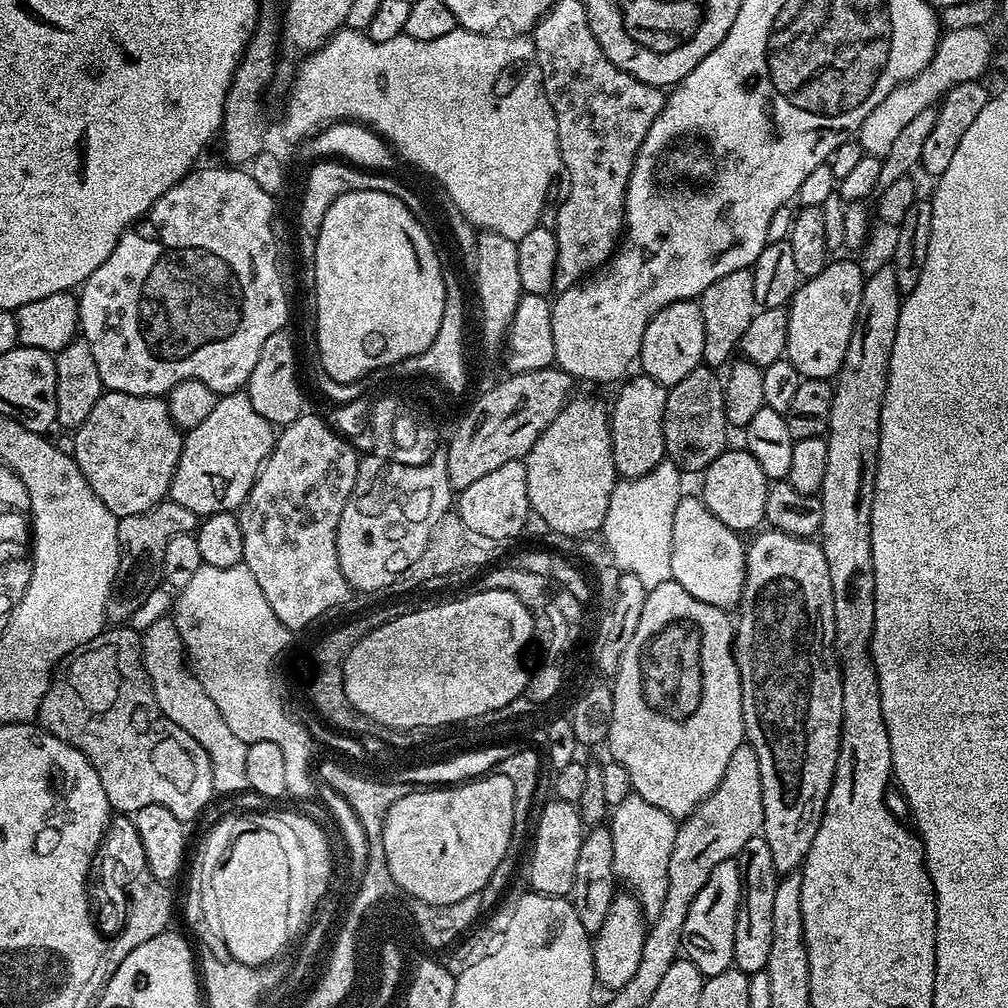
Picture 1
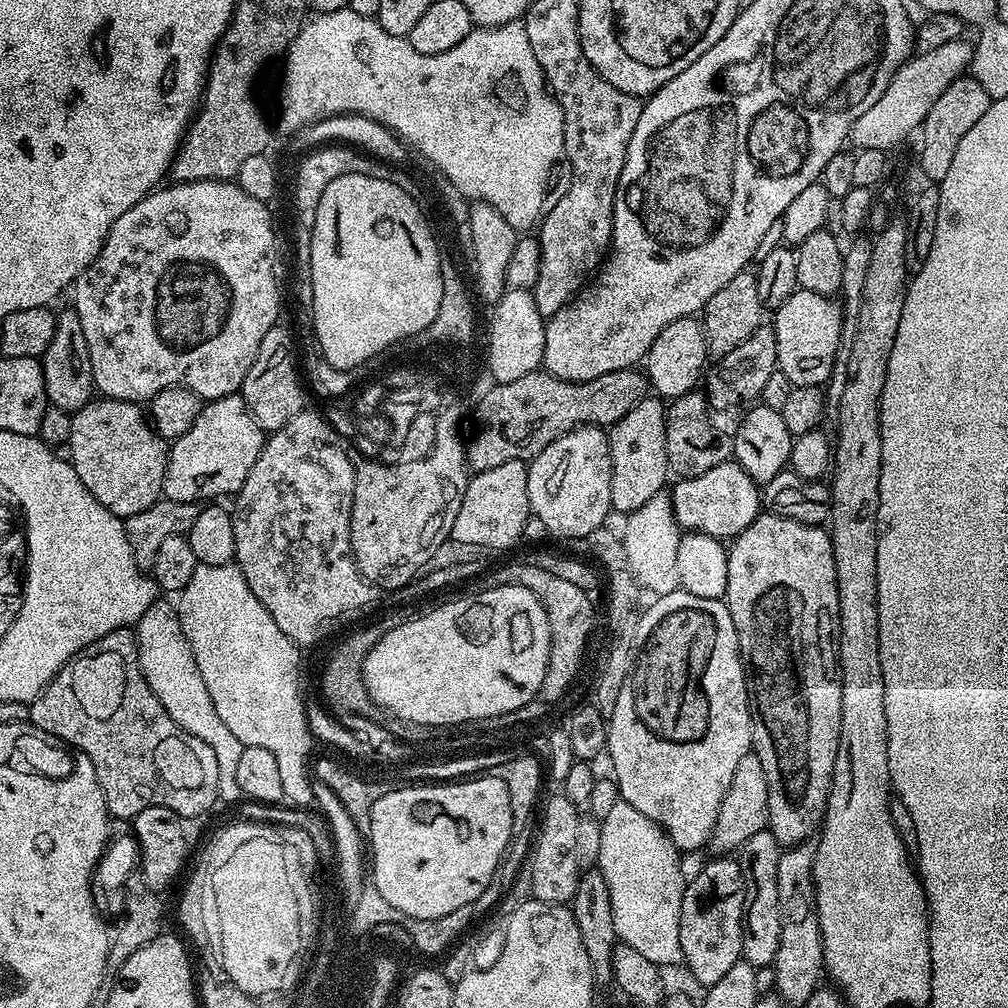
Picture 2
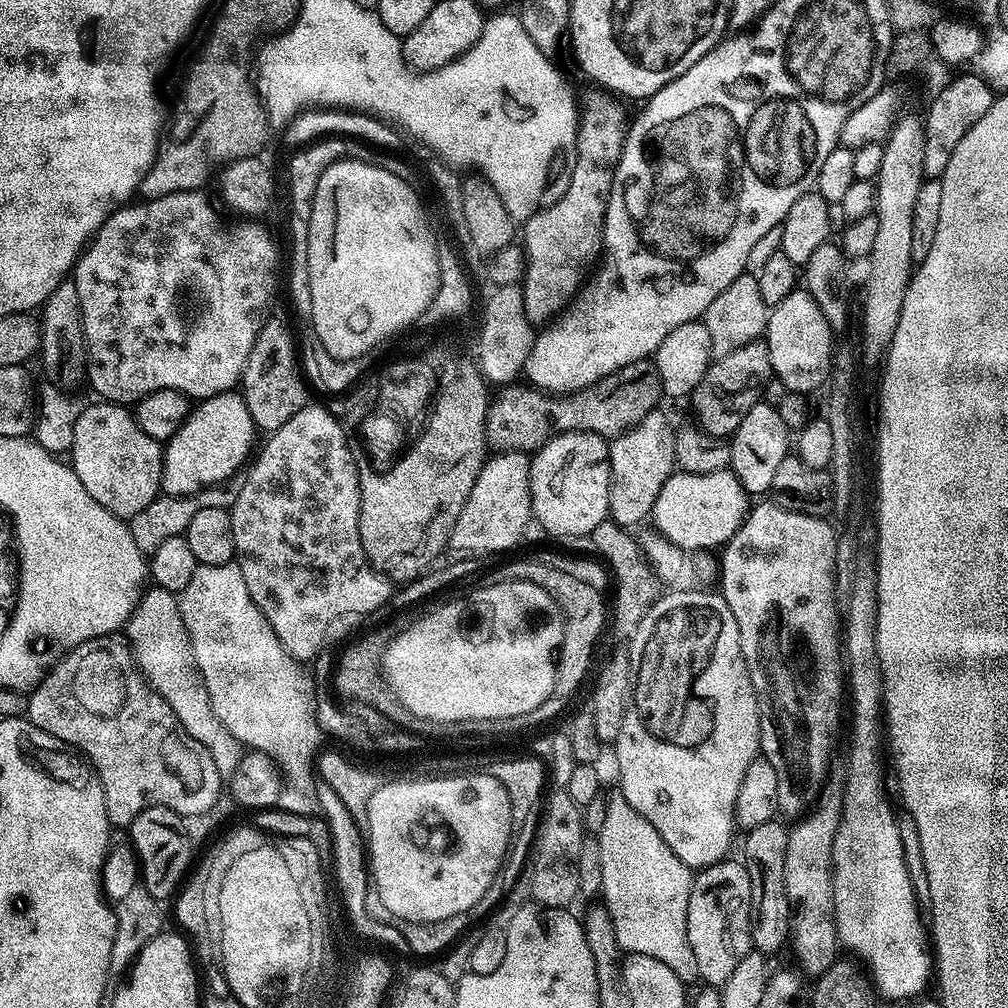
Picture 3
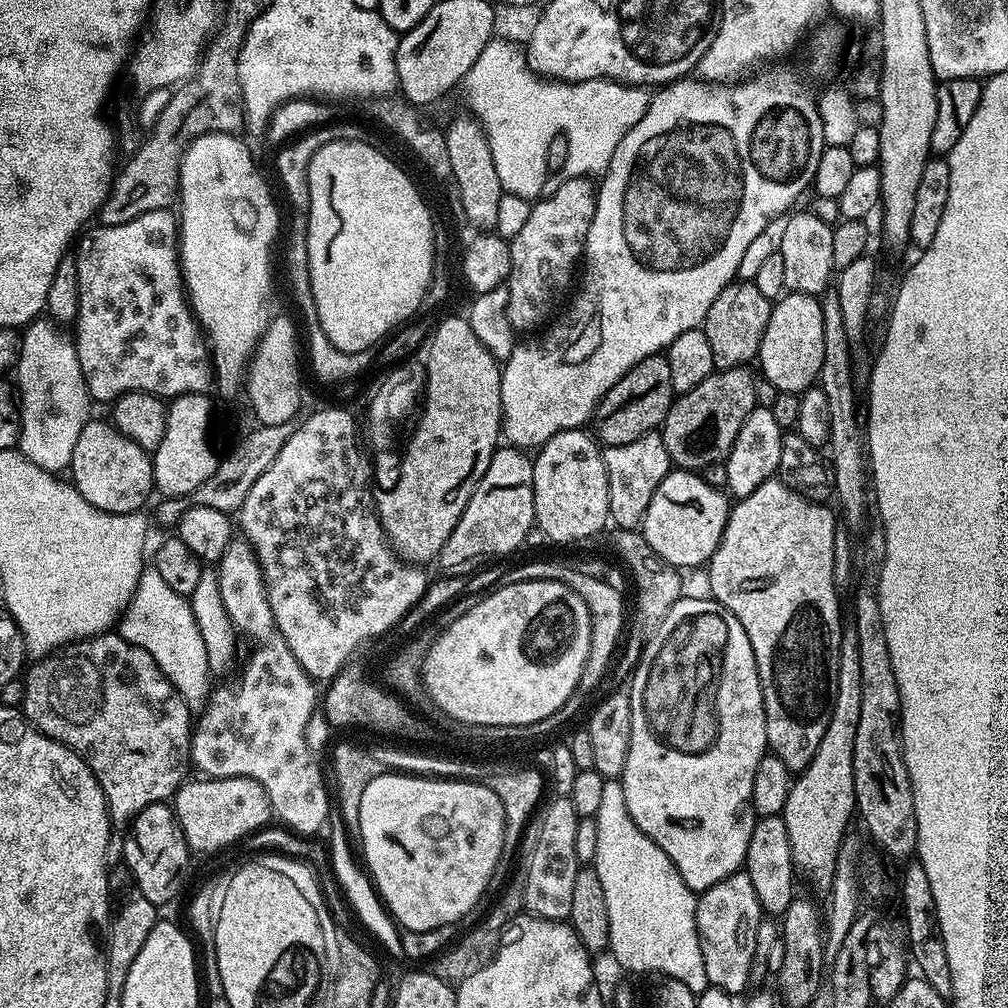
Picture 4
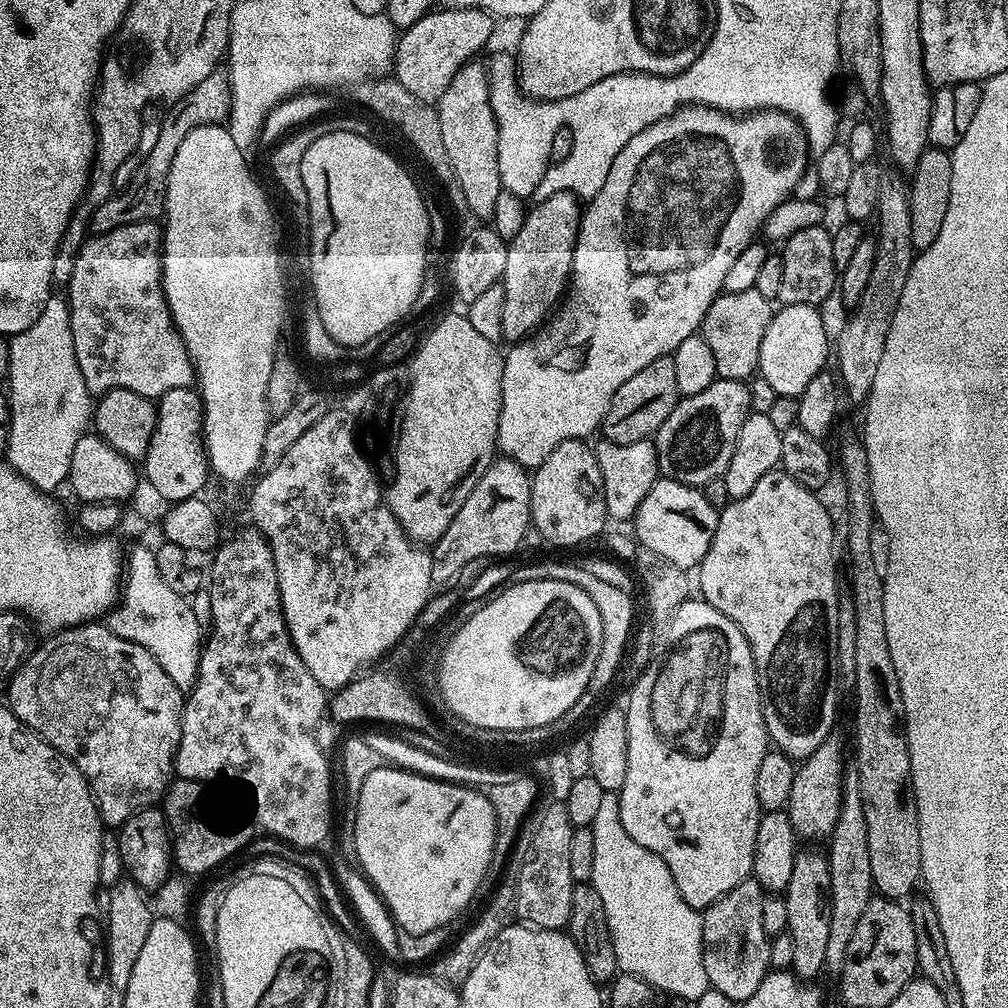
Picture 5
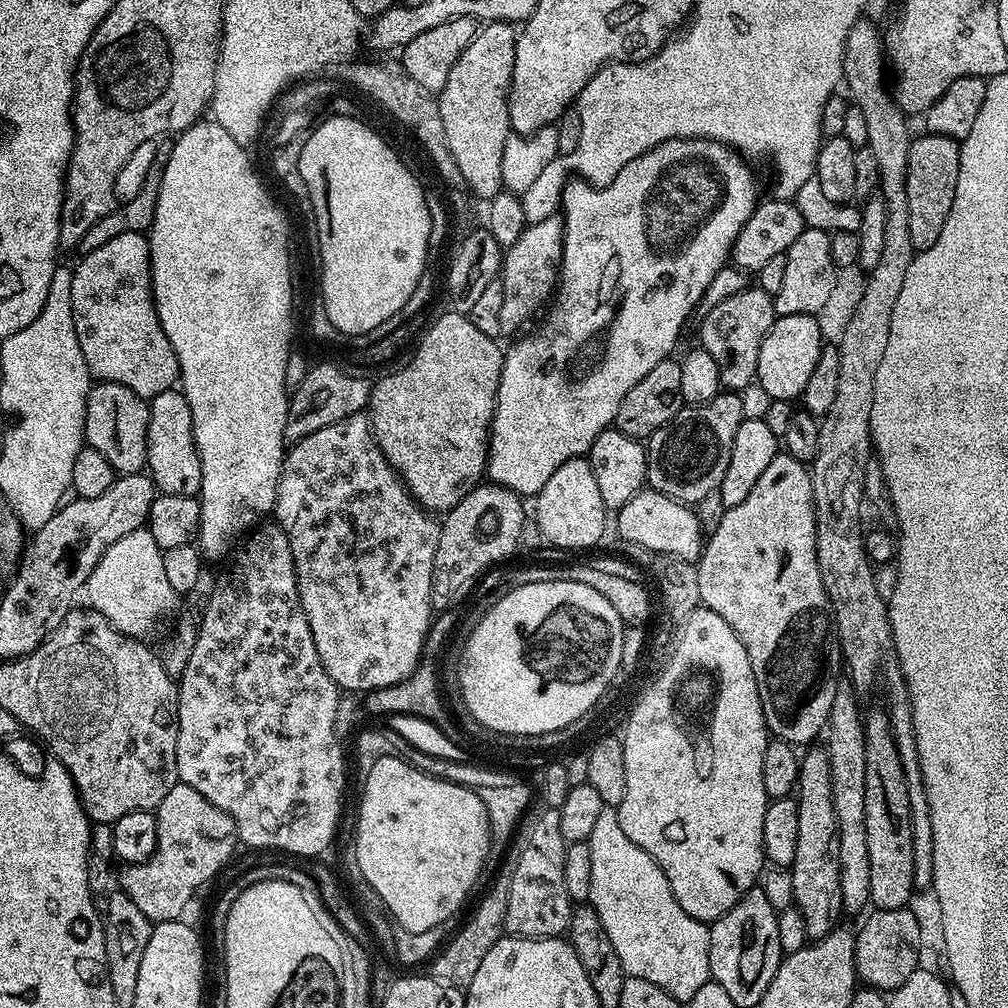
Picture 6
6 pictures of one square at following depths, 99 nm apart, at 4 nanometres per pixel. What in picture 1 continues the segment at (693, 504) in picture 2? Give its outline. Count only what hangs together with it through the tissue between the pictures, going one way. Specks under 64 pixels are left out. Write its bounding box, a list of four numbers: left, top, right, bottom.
[702,447,770,534]

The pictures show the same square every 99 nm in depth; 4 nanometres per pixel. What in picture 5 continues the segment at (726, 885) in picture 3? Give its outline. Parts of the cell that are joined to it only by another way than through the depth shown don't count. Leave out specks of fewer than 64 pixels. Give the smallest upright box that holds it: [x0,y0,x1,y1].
[703,878,770,1002]

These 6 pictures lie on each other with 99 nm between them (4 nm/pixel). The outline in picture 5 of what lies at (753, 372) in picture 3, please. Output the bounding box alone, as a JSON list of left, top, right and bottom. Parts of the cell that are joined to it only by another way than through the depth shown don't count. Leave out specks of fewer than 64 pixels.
[654,378,751,489]

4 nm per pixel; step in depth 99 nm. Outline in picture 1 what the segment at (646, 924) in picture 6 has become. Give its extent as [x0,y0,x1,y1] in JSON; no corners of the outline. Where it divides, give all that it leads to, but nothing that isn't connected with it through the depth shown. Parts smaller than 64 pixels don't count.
[610,794,677,918]

